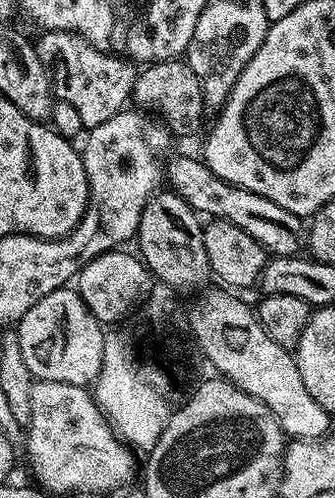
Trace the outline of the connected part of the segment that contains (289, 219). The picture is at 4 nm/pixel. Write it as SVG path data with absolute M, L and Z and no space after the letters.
M185 155L175 157L169 163L166 162L165 179L170 188L180 194L197 214L228 219L254 237L255 241L259 241L270 254L295 255L300 252L305 235L305 225L300 216L287 212L287 209L257 193L231 186L212 173L204 160Z

